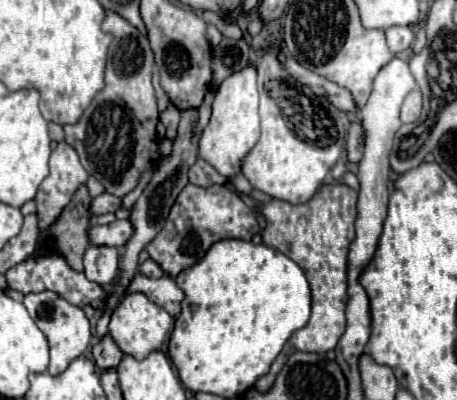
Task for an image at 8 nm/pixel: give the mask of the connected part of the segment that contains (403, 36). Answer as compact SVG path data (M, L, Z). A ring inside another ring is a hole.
M390 27L390 29L386 29L386 41L388 41L388 47L394 55L408 51L412 47L414 39L416 39L416 35L414 35L412 27Z

